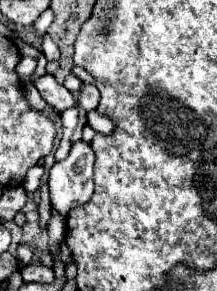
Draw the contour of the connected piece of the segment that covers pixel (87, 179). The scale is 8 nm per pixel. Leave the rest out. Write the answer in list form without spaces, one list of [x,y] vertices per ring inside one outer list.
[[[74,142],[66,160],[50,168],[50,204],[64,220],[72,208],[84,206],[94,192],[94,152],[86,142]]]

